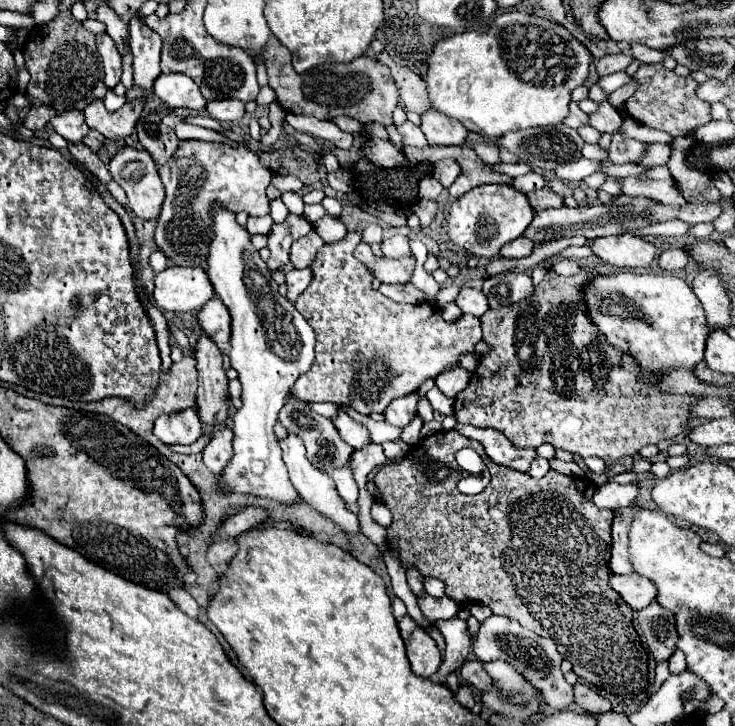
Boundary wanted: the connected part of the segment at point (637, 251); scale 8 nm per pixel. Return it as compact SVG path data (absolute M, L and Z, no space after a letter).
M631 234L595 238L591 250L599 260L617 268L647 268L657 254L649 240Z

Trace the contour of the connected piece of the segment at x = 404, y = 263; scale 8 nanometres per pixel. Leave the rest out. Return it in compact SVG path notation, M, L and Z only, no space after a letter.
M361 242L355 248L355 258L371 272L373 278L377 278L383 284L405 284L411 280L415 268L415 258L389 260L383 256L375 256L371 252L371 246L365 242Z

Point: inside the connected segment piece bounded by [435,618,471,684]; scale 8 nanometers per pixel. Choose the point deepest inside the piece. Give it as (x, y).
(458, 640)

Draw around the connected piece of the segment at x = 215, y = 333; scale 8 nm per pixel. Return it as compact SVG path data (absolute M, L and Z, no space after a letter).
M217 296L195 314L195 328L207 334L213 342L229 342L229 310Z

